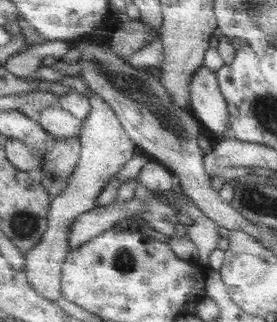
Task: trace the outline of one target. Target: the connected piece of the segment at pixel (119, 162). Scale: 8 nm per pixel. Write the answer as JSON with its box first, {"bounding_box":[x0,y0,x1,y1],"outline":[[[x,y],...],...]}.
{"bounding_box":[27,92,140,302],"outline":[[[99,92],[89,94],[93,104],[90,118],[83,128],[83,153],[79,166],[69,180],[69,186],[53,201],[49,219],[50,230],[44,240],[32,252],[27,254],[27,275],[33,287],[52,302],[58,302],[64,294],[63,270],[73,248],[71,228],[77,218],[94,210],[99,204],[100,195],[124,167],[140,152],[139,146],[132,140],[115,108]]]}

